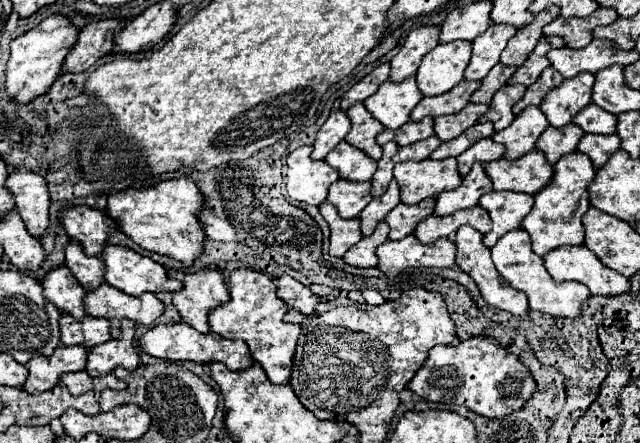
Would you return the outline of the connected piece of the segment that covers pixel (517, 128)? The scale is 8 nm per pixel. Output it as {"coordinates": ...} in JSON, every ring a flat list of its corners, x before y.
{"coordinates":[[532,106,532,108,526,108,524,112,520,112,508,128,494,132,492,138,506,146,504,158,516,160,536,148,540,134,548,126,550,126,550,122,546,120,544,112,538,106]]}

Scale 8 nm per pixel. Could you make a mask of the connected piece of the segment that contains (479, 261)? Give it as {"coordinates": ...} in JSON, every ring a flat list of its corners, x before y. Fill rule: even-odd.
{"coordinates":[[462,226,458,232,456,232,456,264,478,284,480,292,482,292,482,298,494,306,494,308,500,308,500,310,506,310,506,312,512,312,514,316,524,316,528,314,530,306,528,306,528,298,520,292,520,290,514,290,510,288,504,278,498,274,498,270,494,268,492,264,492,258,490,258,490,250,484,246,482,242,482,234,478,230,474,230,472,226]]}

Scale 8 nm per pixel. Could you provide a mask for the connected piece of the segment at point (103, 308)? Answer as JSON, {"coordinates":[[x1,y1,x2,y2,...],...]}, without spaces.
{"coordinates":[[106,282,100,288,86,294,84,306,86,314,110,320,112,338,120,338,120,322,124,318,150,326,164,312,164,304,154,294,146,292,140,296,128,296]]}

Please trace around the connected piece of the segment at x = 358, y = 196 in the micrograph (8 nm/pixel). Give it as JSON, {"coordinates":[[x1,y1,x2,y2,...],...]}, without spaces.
{"coordinates":[[338,180,328,192,328,202,336,206,342,218,358,218,370,200,370,182,356,184,348,180]]}

